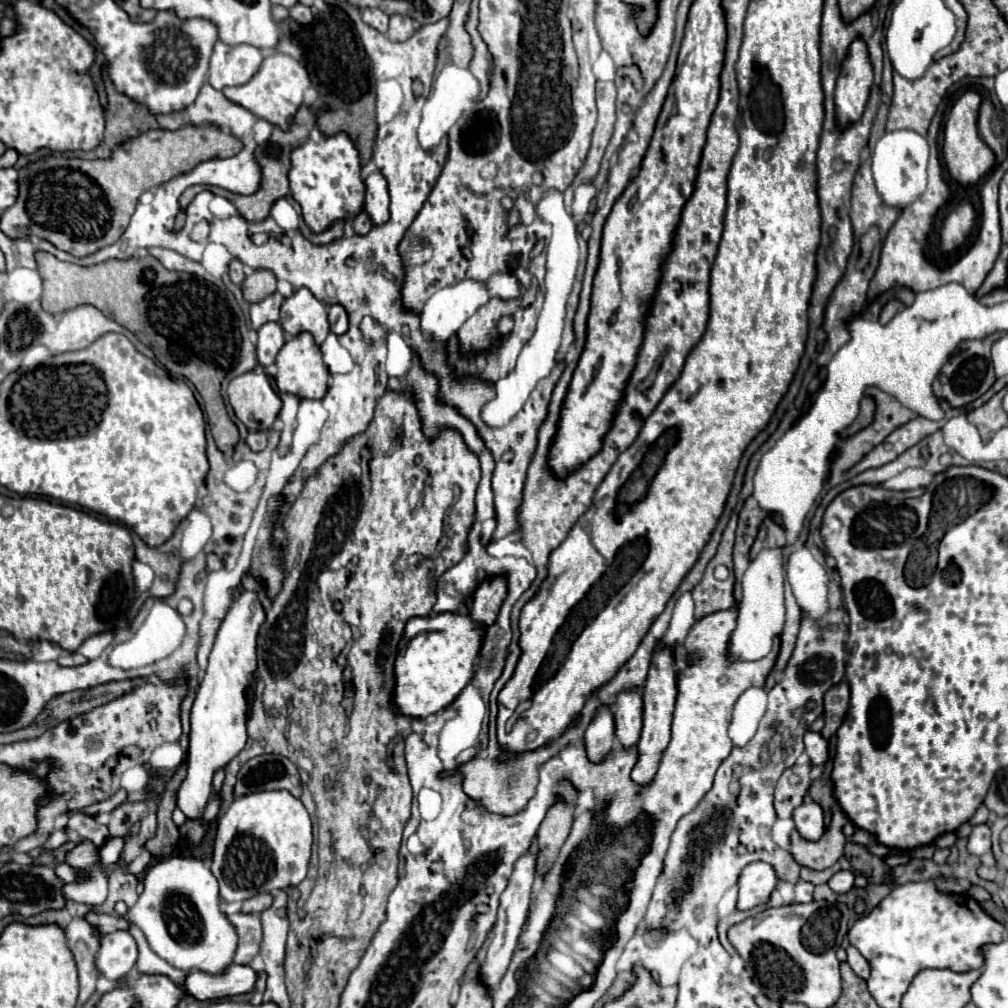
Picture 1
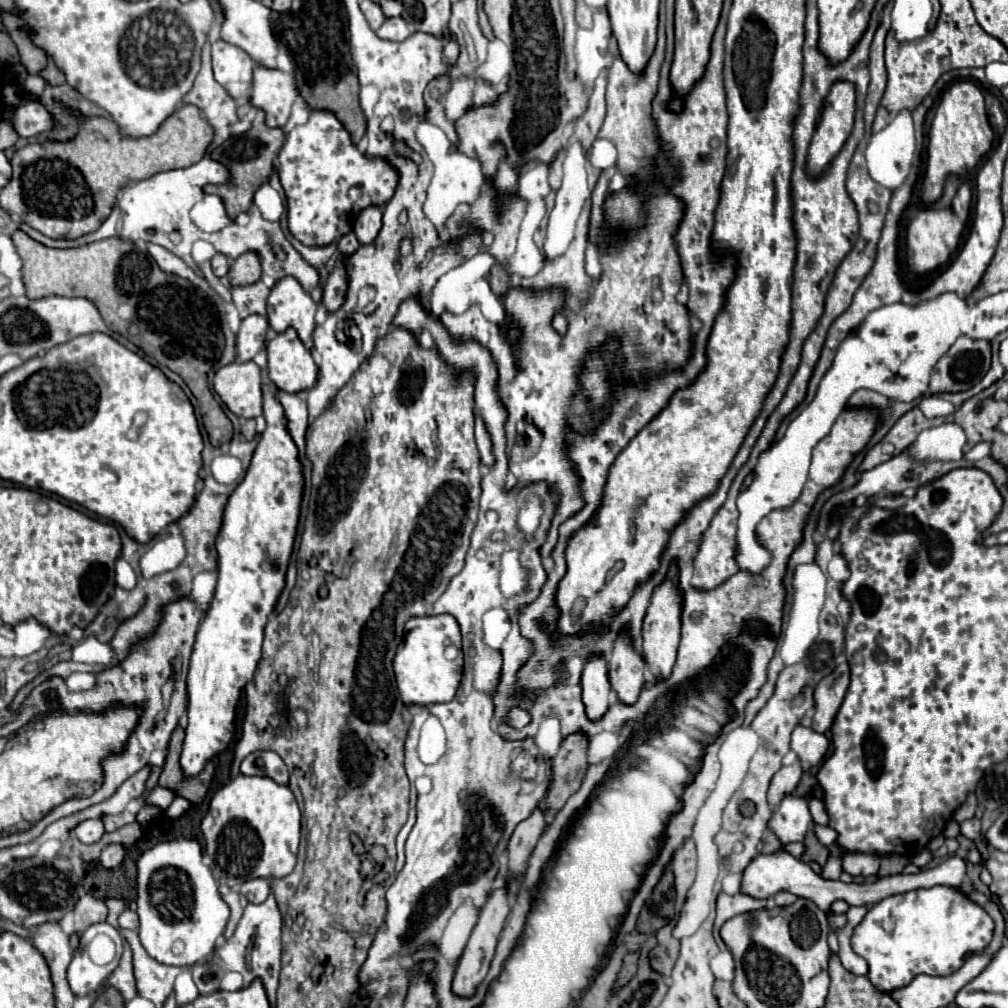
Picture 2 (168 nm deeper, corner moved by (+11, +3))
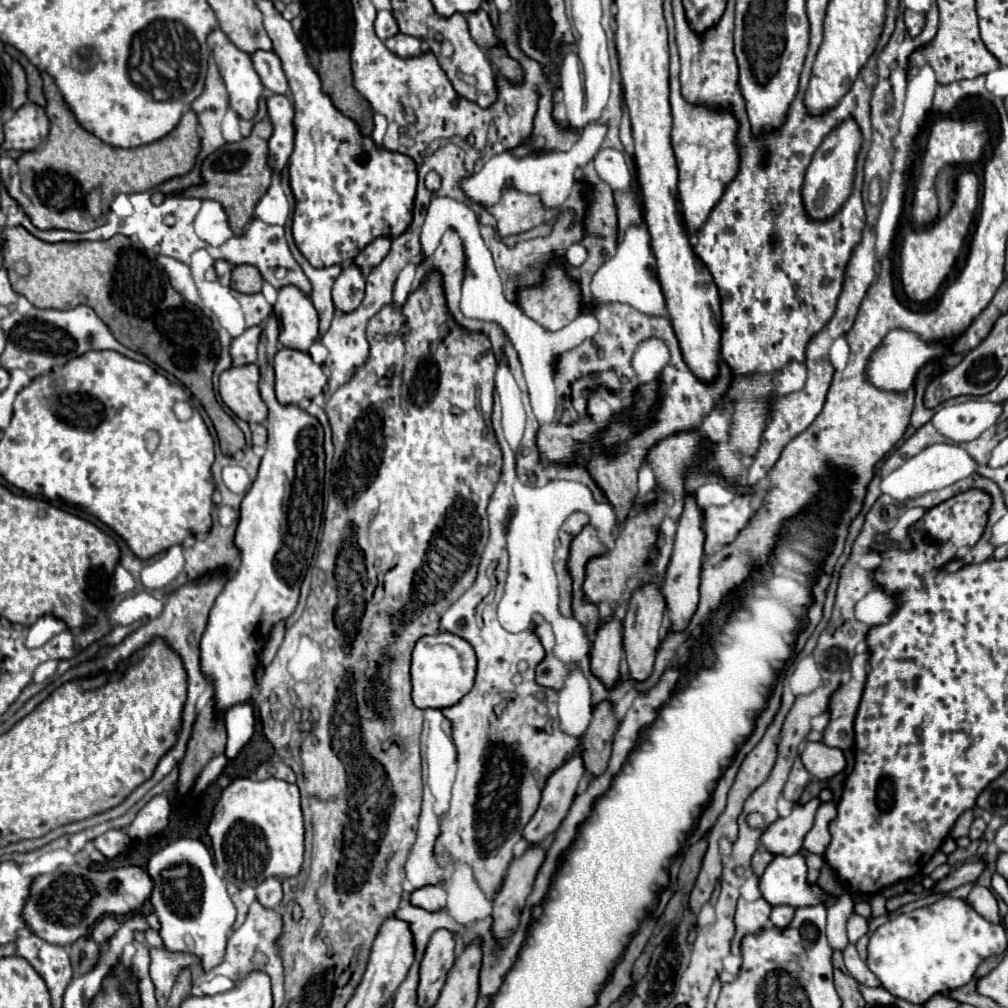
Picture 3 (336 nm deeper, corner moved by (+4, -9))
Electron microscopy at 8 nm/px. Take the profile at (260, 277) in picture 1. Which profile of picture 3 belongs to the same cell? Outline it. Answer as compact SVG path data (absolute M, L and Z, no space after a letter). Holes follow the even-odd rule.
M237 265L233 267L233 277L231 277L231 289L239 293L259 293L261 291L263 277L257 267L253 265Z

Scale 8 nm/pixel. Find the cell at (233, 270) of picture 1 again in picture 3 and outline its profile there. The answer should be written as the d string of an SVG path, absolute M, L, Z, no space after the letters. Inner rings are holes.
M219 259L219 261L215 261L215 271L217 271L219 283L225 285L225 287L229 287L229 281L231 281L231 265L227 261Z

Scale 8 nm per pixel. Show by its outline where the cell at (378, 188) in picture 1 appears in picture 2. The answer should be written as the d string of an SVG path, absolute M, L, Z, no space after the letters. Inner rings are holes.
M370 205L370 209L362 209L358 221L354 225L354 233L360 243L372 243L382 227L382 211L378 205Z

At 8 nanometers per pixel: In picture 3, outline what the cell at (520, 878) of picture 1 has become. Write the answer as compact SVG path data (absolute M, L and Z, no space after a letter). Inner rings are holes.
M577 747L575 753L565 761L565 765L561 765L559 769L555 769L555 771L547 777L545 787L543 787L543 791L541 791L541 803L539 803L535 815L533 815L531 821L525 825L525 831L523 831L523 837L525 837L531 845L543 843L551 833L557 831L557 827L559 827L561 821L565 819L565 815L567 815L567 811L569 811L569 807L571 807L575 795L577 795L577 785L579 785L583 773L585 773L585 765L583 765L583 757L581 757L581 747Z

